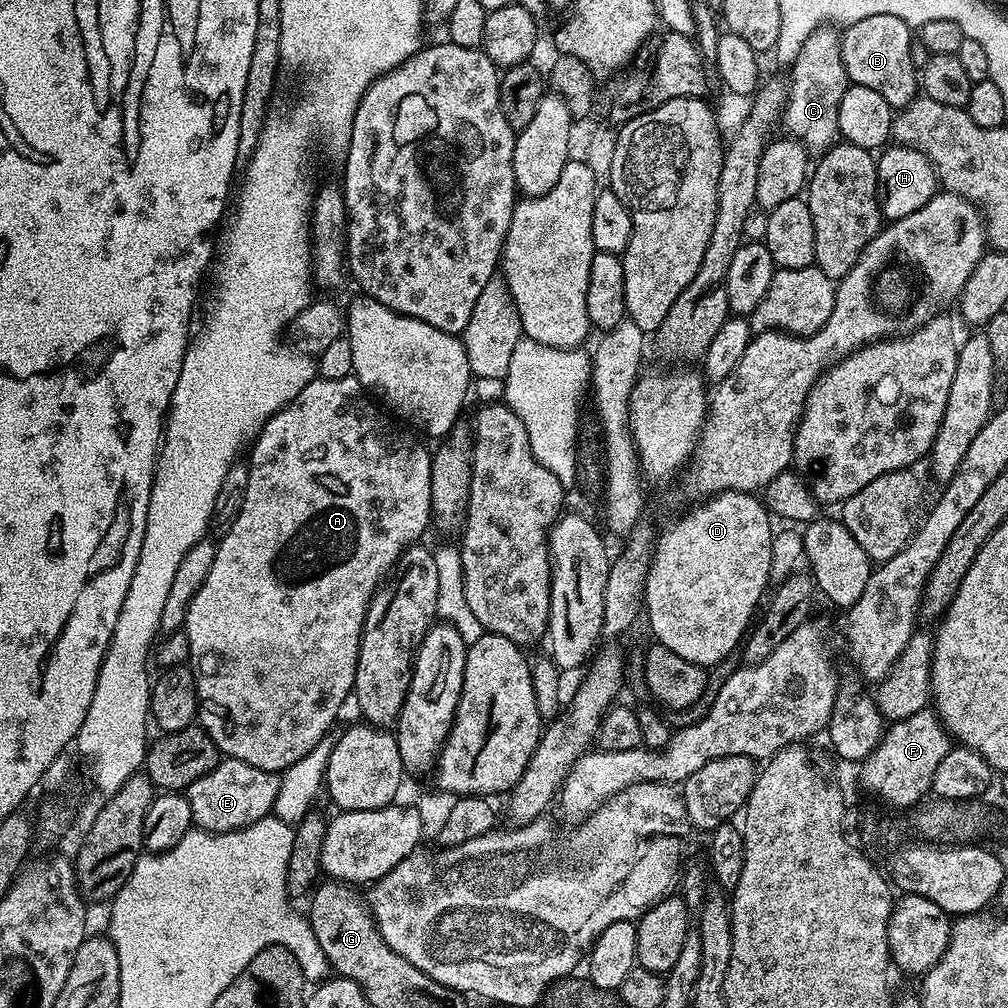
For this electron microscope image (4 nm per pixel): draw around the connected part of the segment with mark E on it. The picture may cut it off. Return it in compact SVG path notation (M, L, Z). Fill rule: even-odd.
M221 759L214 770L202 774L202 778L186 790L192 823L206 832L233 832L250 826L272 812L279 785L280 776L277 773L258 770L258 766L250 766L241 760Z

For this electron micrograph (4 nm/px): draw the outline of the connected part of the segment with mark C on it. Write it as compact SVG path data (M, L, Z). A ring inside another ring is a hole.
M825 26L806 38L802 50L798 50L798 58L790 65L792 84L790 80L783 119L786 124L788 120L788 128L792 131L789 133L812 150L827 149L837 139L838 106L850 83L840 56L841 37L832 32L835 31Z

